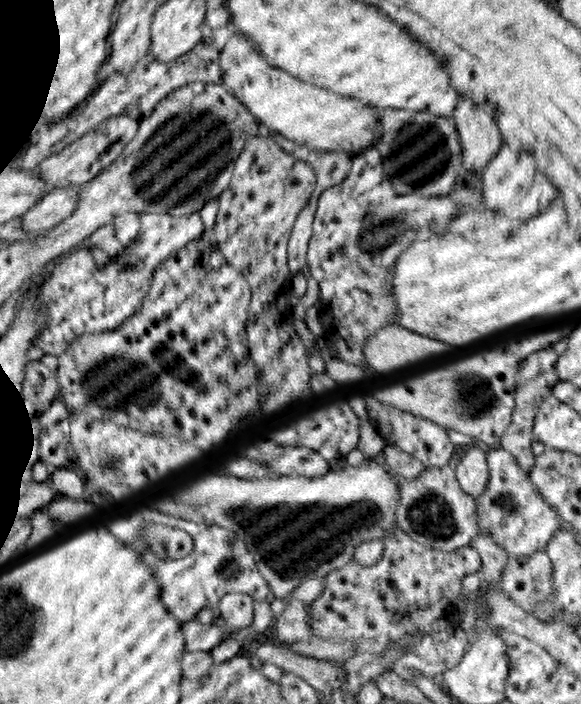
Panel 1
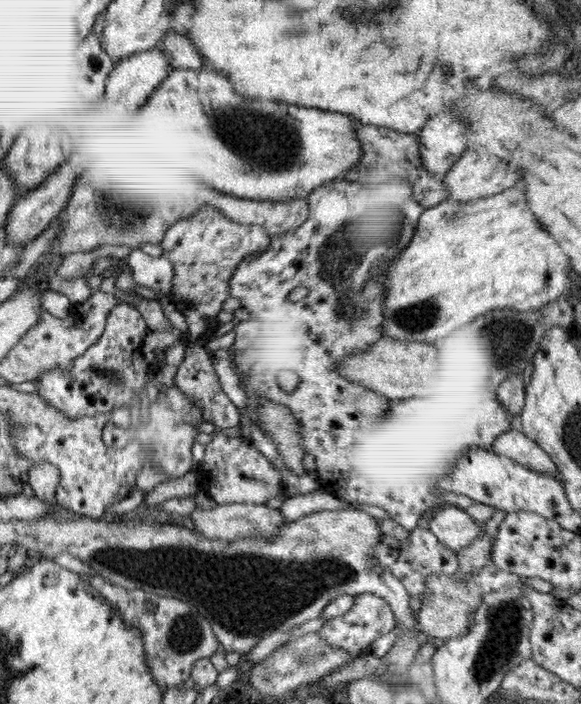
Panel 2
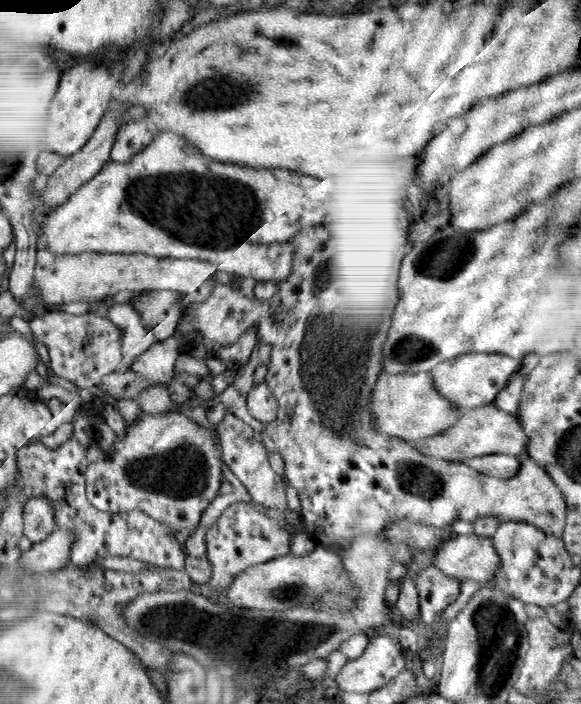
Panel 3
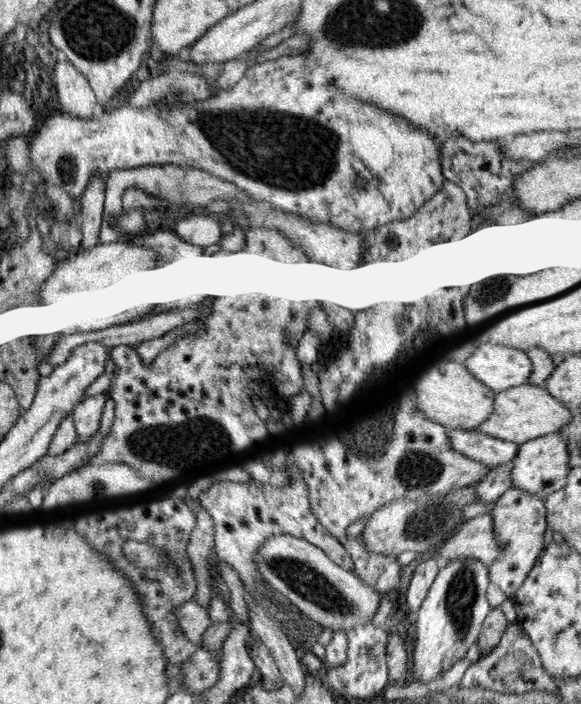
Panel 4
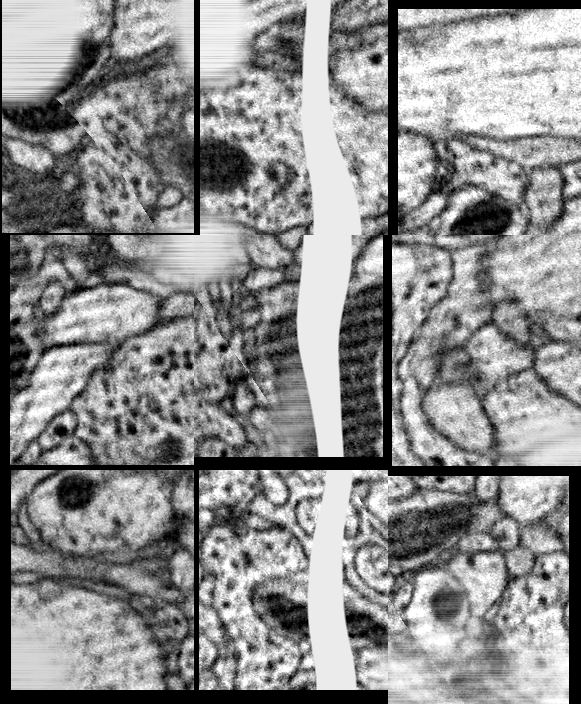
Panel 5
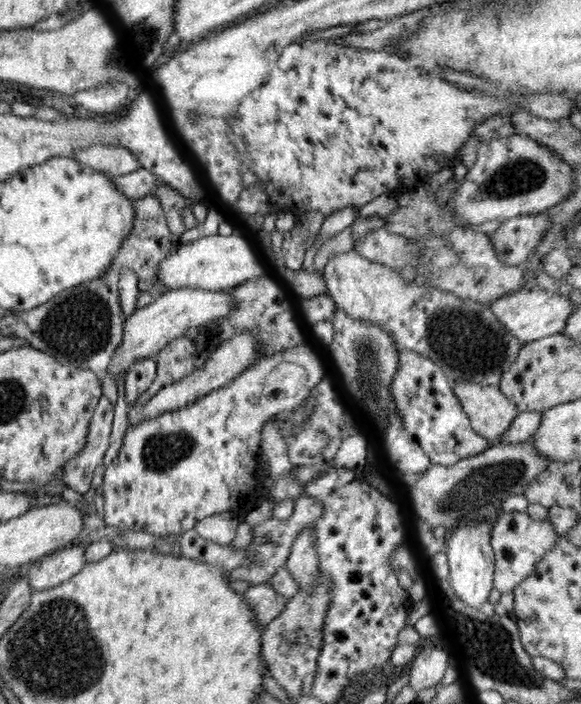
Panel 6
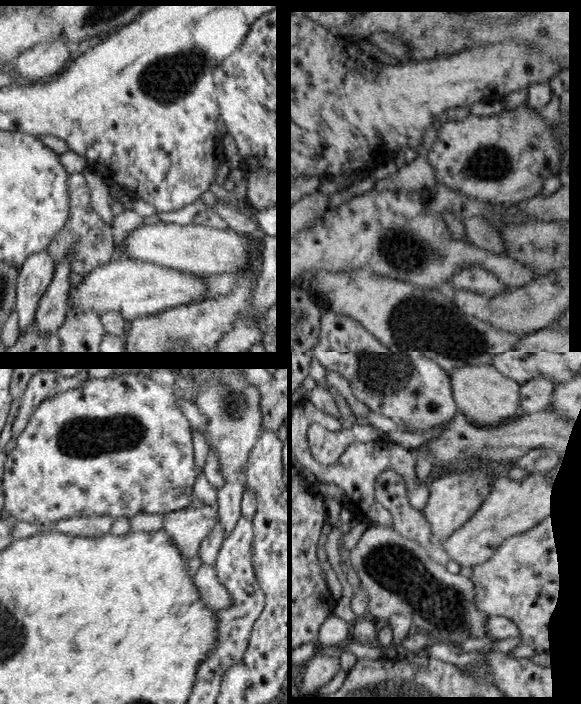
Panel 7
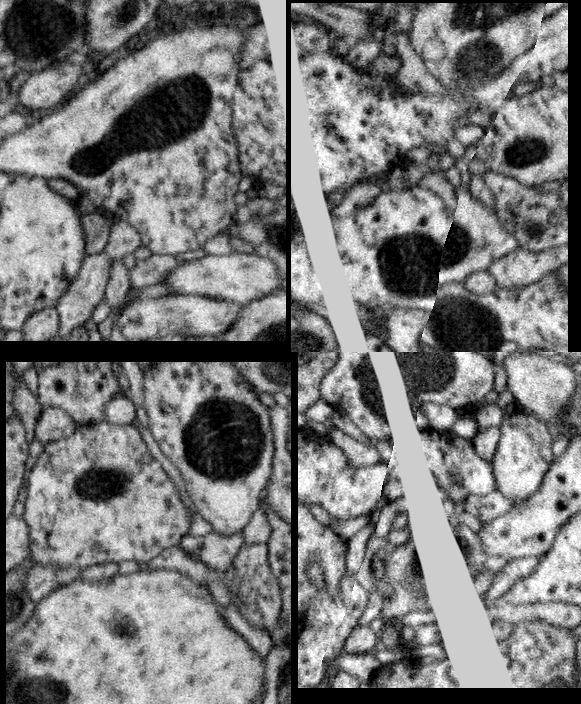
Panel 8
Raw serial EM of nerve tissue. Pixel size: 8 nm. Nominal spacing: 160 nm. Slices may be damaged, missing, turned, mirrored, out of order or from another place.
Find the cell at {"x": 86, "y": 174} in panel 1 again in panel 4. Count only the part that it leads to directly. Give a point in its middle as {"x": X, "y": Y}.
{"x": 74, "y": 94}

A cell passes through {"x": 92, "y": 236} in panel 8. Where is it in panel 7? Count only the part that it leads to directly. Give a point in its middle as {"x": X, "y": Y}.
{"x": 81, "y": 241}

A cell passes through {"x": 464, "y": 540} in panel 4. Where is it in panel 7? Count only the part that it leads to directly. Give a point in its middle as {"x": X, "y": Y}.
{"x": 513, "y": 509}

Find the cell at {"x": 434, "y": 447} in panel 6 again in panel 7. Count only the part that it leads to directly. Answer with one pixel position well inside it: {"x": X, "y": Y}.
{"x": 383, "y": 369}

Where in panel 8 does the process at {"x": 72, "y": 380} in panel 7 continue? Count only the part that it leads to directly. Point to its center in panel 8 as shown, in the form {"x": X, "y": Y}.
{"x": 52, "y": 424}

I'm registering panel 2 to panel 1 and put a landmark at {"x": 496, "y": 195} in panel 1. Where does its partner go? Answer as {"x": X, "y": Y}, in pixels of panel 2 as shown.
{"x": 436, "y": 197}

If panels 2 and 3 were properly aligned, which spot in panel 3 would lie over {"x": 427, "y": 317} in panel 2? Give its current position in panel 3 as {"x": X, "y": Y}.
{"x": 399, "y": 354}

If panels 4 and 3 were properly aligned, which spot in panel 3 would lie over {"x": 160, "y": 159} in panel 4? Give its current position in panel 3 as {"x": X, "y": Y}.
{"x": 94, "y": 249}

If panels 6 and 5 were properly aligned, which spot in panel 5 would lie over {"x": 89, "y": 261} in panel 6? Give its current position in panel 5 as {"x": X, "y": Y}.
{"x": 14, "y": 298}

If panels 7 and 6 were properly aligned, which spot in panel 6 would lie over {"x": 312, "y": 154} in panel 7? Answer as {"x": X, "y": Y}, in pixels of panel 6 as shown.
{"x": 353, "y": 175}

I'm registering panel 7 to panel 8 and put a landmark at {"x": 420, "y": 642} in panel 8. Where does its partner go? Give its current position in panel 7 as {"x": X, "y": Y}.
{"x": 396, "y": 639}

